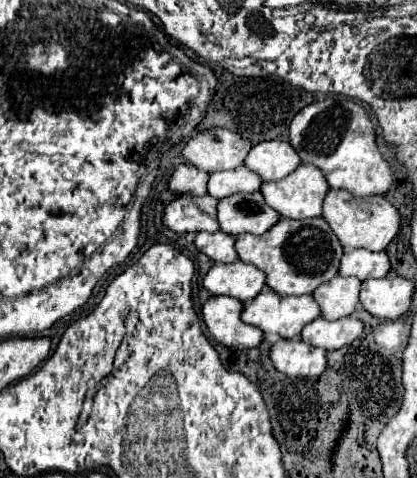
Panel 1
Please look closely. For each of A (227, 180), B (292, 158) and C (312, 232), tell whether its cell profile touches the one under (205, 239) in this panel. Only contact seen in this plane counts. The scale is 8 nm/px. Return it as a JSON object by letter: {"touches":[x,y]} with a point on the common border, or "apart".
{"A":"apart","B":"apart","C":{"touches":[235,248]}}

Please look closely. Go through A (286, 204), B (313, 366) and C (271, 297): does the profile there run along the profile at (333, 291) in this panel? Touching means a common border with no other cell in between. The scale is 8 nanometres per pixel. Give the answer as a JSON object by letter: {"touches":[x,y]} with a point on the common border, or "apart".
{"A":"apart","B":"apart","C":{"touches":[317,303]}}

